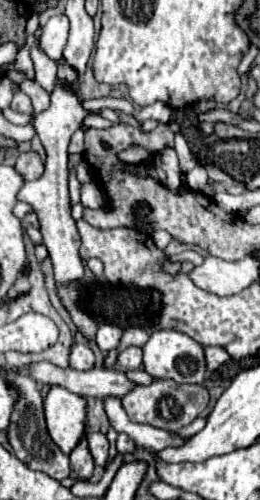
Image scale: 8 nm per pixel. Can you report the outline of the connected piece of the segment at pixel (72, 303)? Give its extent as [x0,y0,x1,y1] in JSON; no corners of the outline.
[18,80,96,338]

